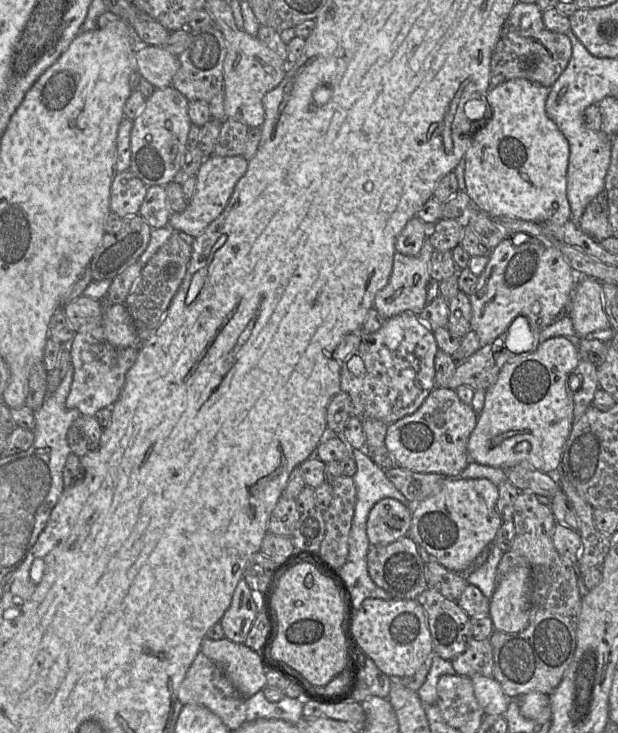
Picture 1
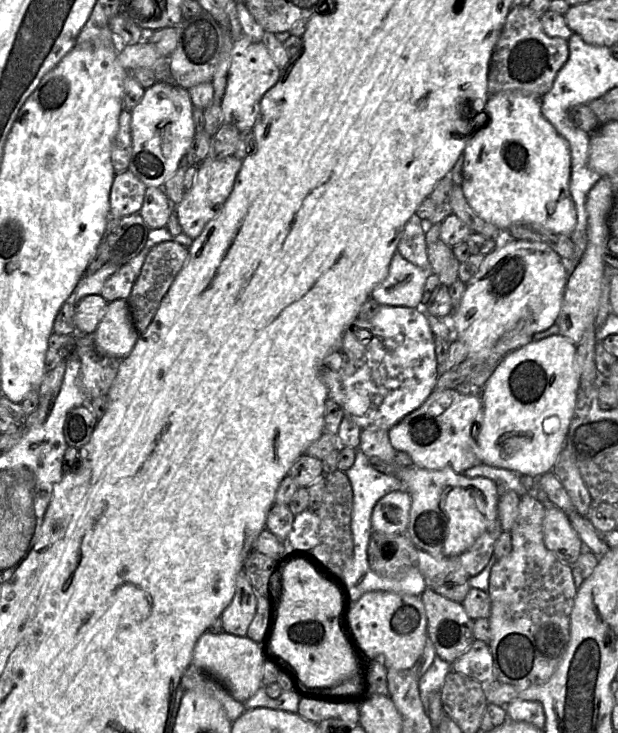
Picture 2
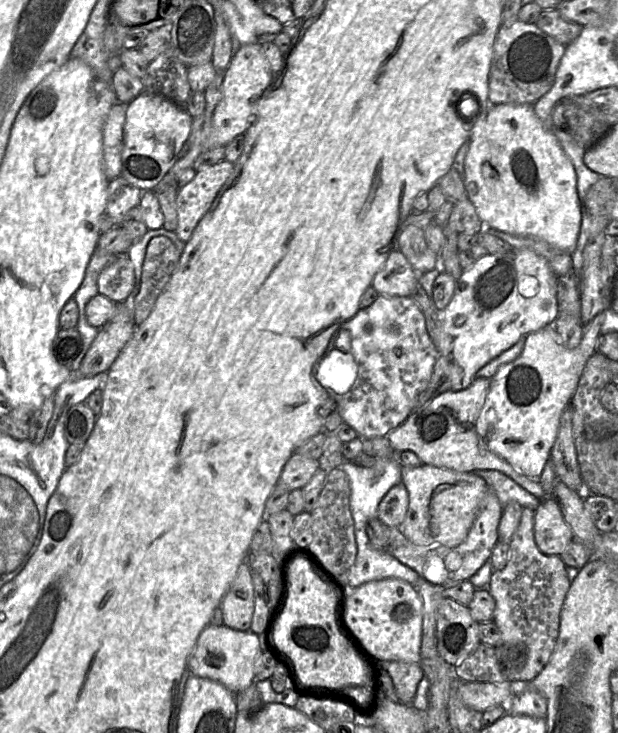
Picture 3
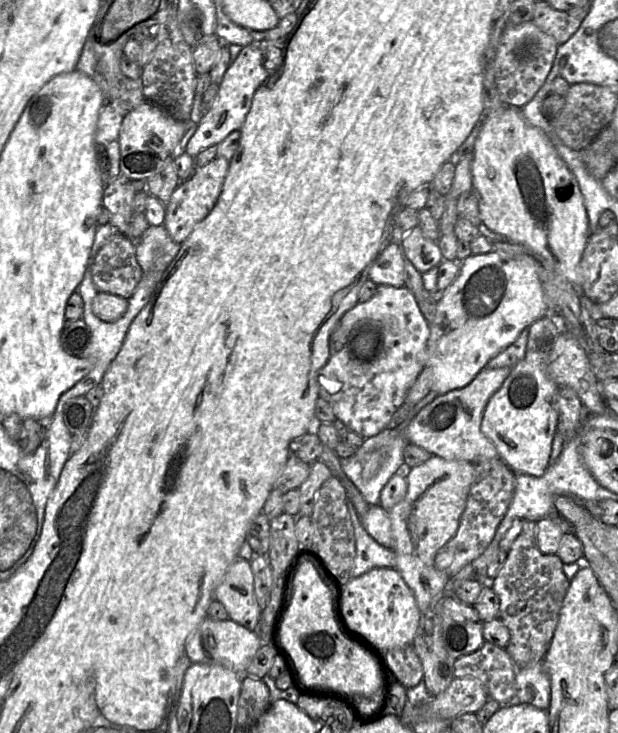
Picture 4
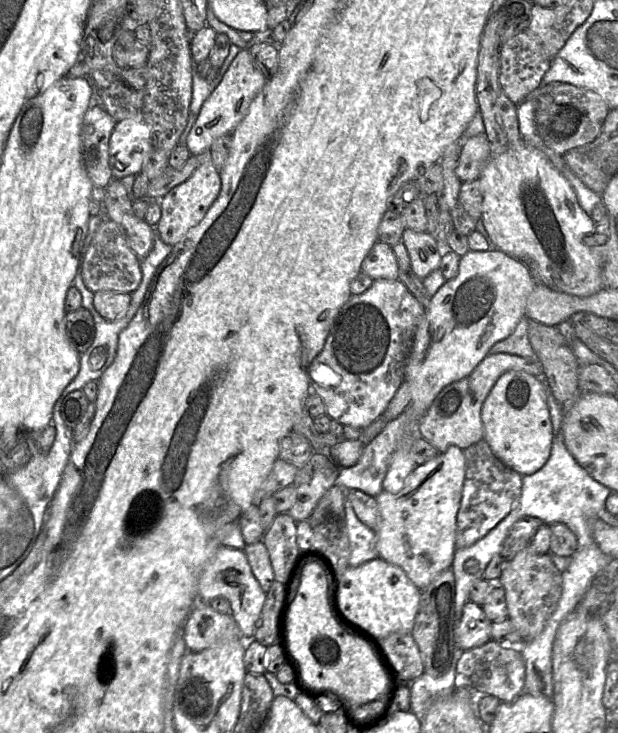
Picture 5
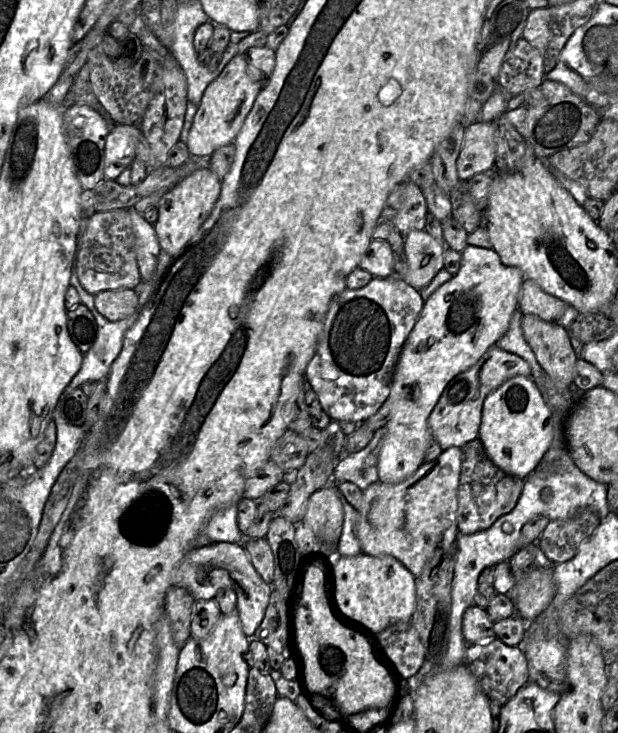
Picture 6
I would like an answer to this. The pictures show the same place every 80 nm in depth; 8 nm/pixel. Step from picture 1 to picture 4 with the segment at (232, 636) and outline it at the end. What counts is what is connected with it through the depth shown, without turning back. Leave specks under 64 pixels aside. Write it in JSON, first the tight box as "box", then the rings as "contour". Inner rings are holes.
{"box":[214,557,262,631],"contour":[[[238,557],[229,566],[223,581],[214,591],[214,599],[223,604],[228,619],[254,631],[262,611],[255,596],[249,561]]]}

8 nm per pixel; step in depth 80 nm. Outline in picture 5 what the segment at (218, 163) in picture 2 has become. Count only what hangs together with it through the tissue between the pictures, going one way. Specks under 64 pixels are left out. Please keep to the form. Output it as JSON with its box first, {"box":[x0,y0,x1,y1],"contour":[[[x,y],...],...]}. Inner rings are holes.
{"box":[155,160,220,246],"contour":[[[203,160],[186,181],[172,188],[159,200],[161,218],[155,226],[157,235],[165,243],[175,246],[192,227],[201,222],[219,196],[220,190],[220,171],[213,165],[211,160]]]}

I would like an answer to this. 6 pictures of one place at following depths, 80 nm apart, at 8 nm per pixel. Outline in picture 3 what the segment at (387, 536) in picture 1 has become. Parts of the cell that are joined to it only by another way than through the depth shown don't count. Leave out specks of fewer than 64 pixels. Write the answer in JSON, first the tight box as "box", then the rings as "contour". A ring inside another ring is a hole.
{"box":[377,483,409,527],"contour":[[[403,483],[392,487],[381,499],[377,518],[387,527],[399,527],[409,506],[409,495]]]}

